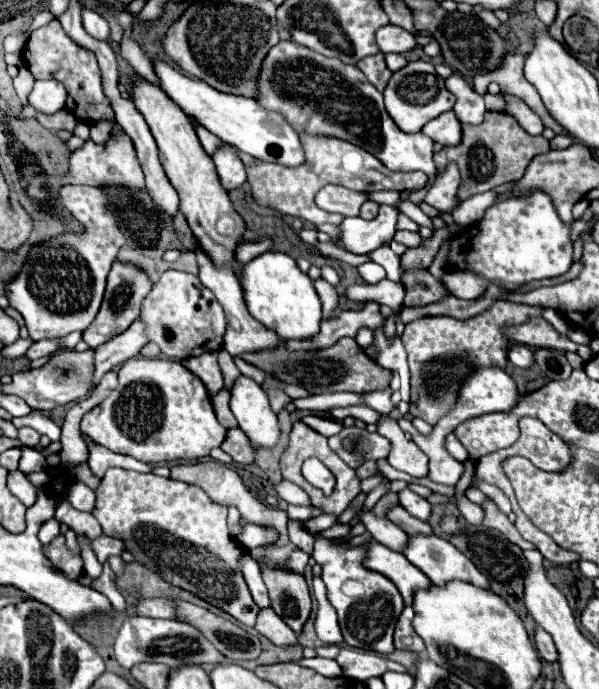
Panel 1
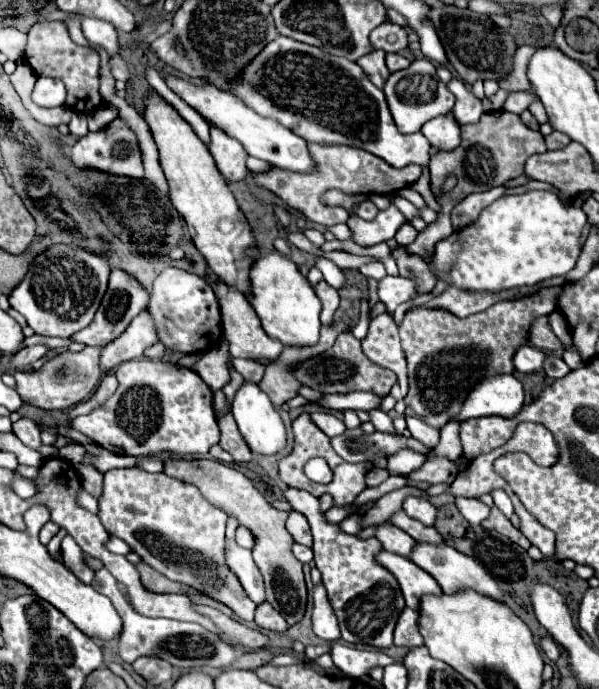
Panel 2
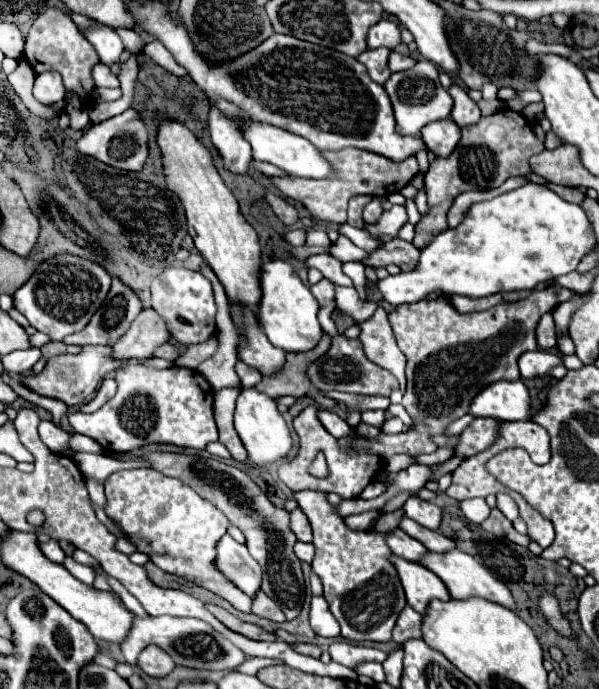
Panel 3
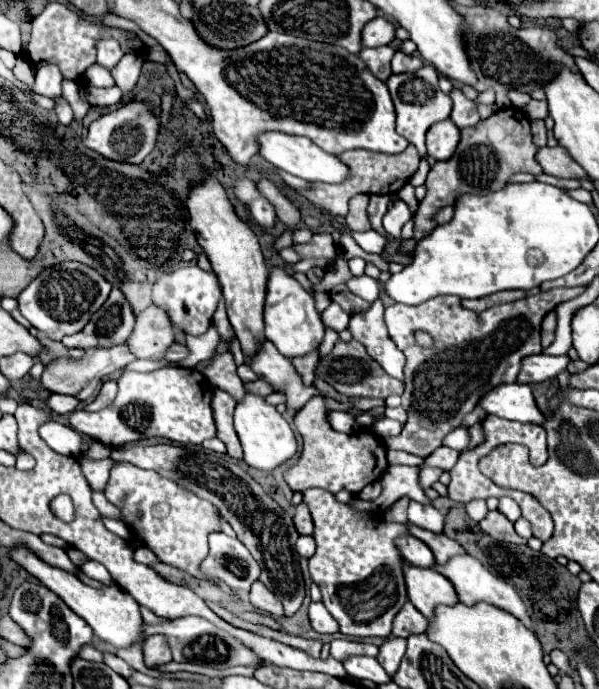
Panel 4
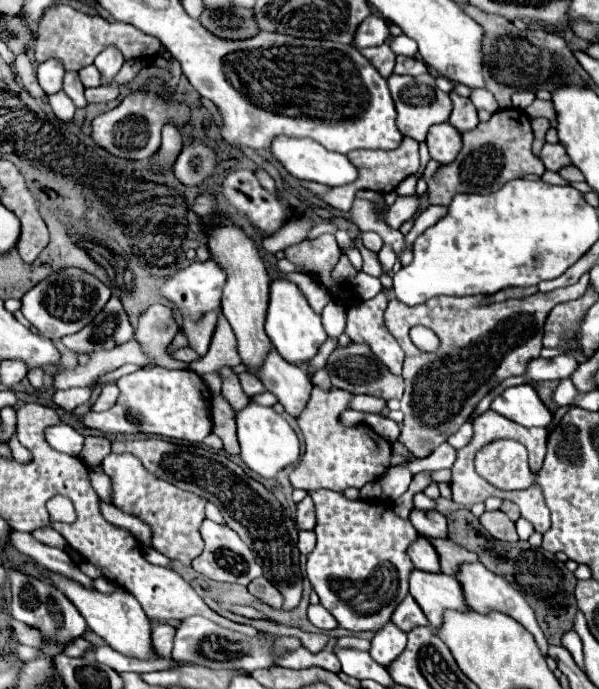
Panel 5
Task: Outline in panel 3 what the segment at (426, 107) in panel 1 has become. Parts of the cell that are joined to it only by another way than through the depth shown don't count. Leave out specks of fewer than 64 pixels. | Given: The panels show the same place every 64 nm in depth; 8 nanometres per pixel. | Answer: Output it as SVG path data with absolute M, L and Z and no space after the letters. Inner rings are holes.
M418 60L414 64L414 68L392 74L386 80L384 88L386 88L388 96L390 96L390 102L392 102L392 108L394 108L394 118L396 118L396 130L400 134L418 136L420 130L428 122L442 120L442 118L450 116L452 96L448 94L448 90L442 88L442 84L438 80L438 68L428 60Z

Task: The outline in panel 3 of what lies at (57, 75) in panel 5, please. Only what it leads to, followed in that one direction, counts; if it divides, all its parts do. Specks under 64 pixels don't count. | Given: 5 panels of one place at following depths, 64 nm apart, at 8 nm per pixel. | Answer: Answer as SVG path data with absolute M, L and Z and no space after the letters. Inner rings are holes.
M56 72L38 74L36 82L34 82L34 98L44 106L62 102L66 98L66 88L62 84L62 76Z

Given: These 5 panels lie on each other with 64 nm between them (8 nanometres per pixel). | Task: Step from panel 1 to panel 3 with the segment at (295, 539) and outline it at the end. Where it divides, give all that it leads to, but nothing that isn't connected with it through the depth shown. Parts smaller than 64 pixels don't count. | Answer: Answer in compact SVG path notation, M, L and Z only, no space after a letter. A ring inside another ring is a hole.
M300 508L290 512L290 530L296 534L296 538L300 542L312 542L312 530L310 530L308 518L304 516L304 512Z

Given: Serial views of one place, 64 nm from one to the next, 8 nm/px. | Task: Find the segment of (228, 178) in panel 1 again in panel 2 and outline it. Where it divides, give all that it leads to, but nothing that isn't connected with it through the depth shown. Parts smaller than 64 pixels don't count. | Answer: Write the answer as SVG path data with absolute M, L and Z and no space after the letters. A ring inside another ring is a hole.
M210 128L212 134L212 142L210 142L210 154L220 170L220 174L224 176L226 182L240 182L248 176L248 168L246 168L246 152L242 148L240 142L230 140L230 136L226 136L222 130L218 128Z

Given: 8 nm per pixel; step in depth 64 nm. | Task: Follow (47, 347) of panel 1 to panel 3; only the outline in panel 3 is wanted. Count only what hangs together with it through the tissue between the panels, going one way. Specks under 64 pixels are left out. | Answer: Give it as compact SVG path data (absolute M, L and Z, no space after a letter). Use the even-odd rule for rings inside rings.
M28 348L28 350L18 350L12 354L6 354L2 358L2 364L8 374L20 376L20 374L30 372L30 368L38 362L38 358L40 358L40 348Z

